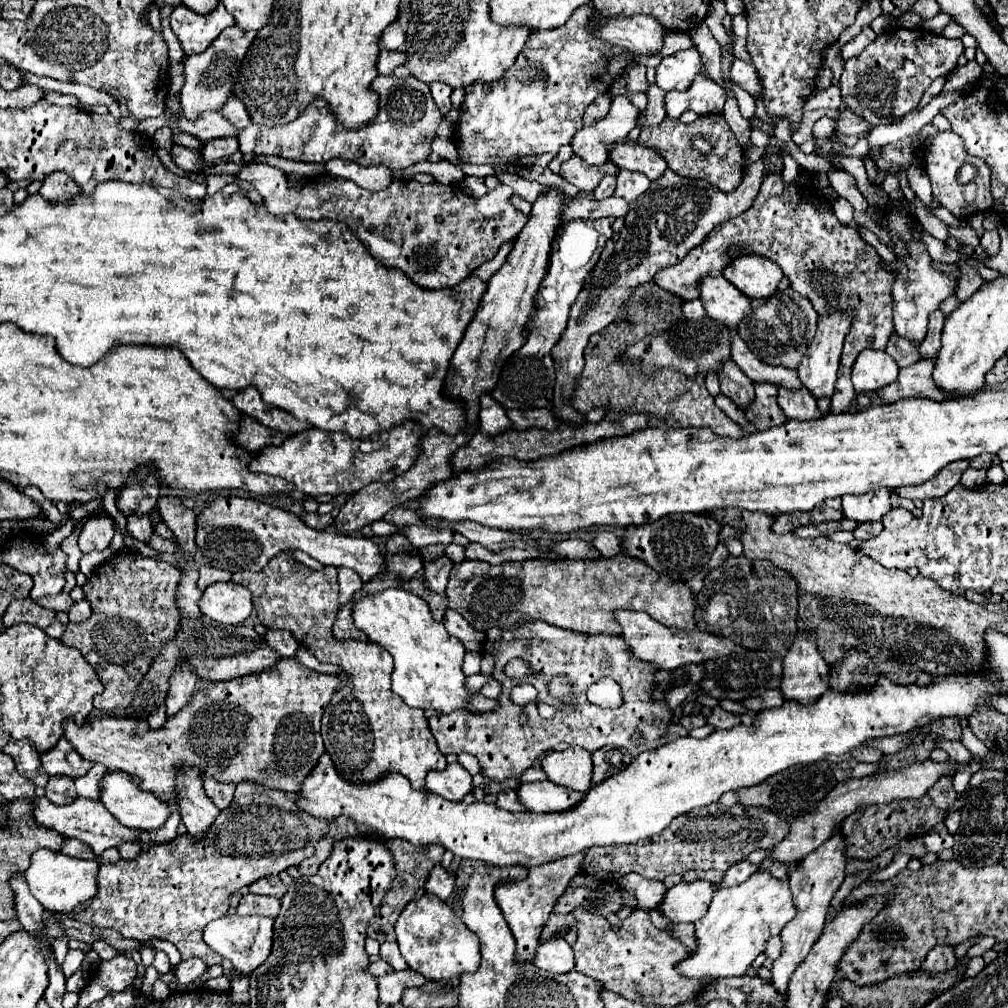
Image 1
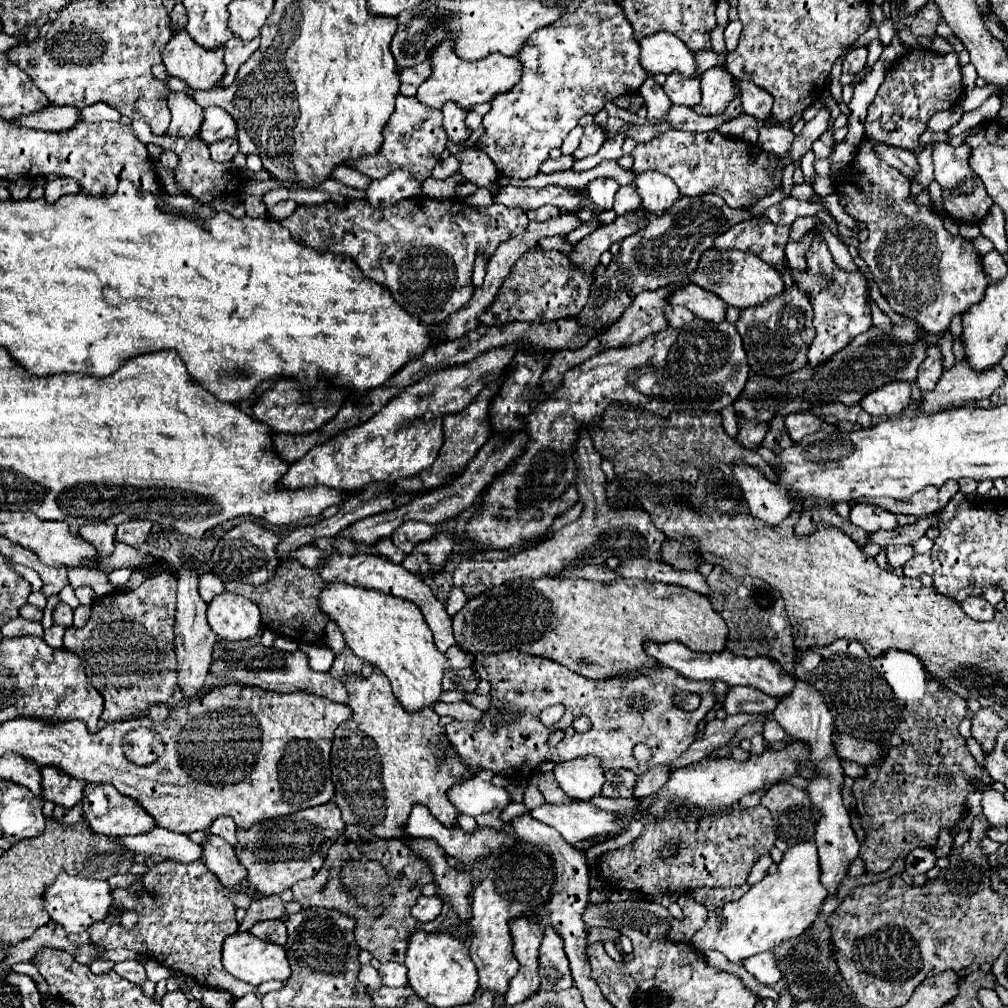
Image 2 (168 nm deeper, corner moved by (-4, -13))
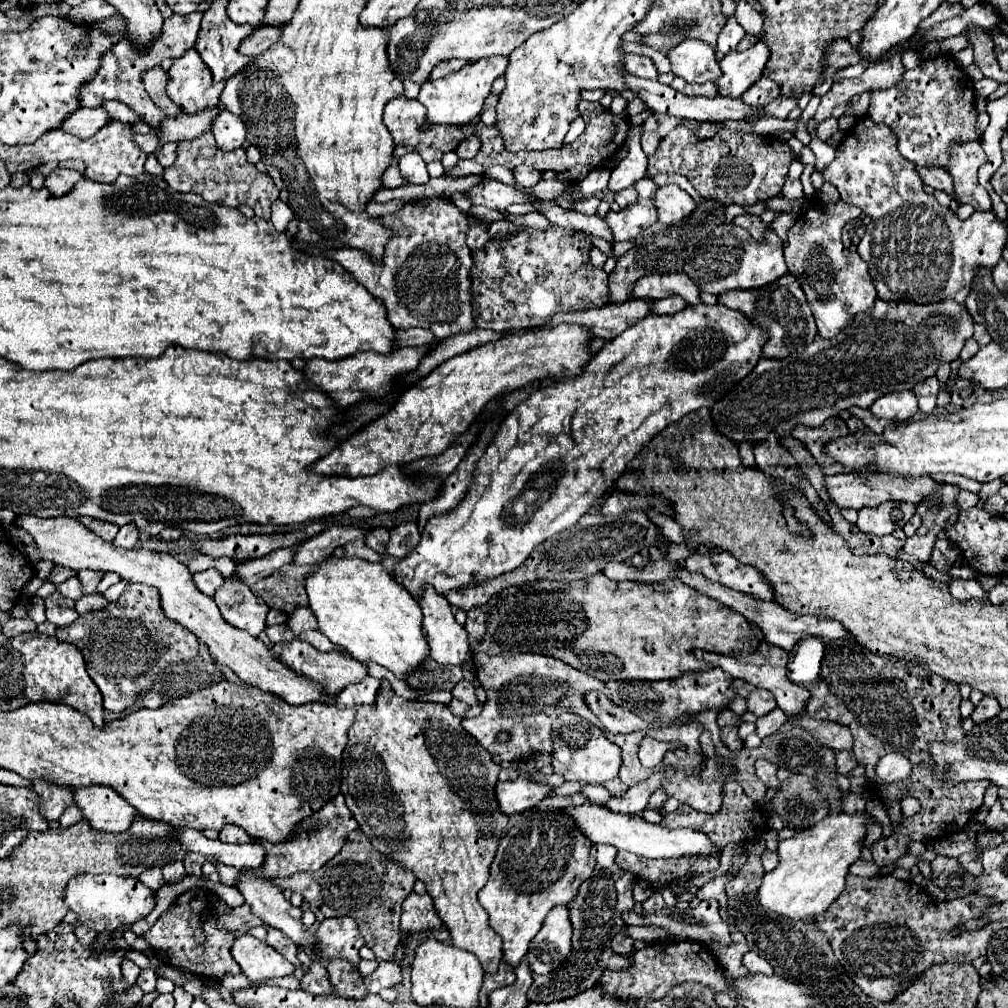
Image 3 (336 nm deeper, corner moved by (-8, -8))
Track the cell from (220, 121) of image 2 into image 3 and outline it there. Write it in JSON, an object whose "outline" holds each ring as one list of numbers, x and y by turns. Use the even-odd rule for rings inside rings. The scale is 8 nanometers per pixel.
{"outline":[[220,105,216,109,204,109,204,113,194,113,194,115,180,115,180,117,166,117,164,123,160,125,160,141,162,145,166,141,184,141,184,139,196,139,200,133,208,133,212,129,214,115,224,111]]}

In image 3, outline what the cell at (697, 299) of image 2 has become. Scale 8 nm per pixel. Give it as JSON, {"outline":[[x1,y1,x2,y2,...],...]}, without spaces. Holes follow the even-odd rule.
{"outline":[[670,273,670,275,648,275,642,277,632,295,636,299,664,299,670,295,682,297,688,305,702,303,700,289,694,281,686,277,686,273]]}

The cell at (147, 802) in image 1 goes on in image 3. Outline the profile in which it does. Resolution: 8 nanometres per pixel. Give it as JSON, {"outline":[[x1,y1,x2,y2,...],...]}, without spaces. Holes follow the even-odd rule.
{"outline":[[88,785,84,789,76,789,74,803,82,809,84,819,88,819,96,831,106,833,126,831,138,815,136,809,124,801,124,797,106,785]]}

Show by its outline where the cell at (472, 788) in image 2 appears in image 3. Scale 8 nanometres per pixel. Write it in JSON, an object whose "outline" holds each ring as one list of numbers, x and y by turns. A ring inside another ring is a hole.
{"outline":[[518,777,516,781,498,781,496,803,504,815,522,813,538,805,550,791,550,785,528,781,524,777]]}

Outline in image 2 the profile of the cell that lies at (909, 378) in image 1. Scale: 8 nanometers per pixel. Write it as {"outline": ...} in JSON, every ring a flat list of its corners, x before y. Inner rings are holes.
{"outline":[[966,360,956,362,952,370,946,370,938,380,936,390,922,394,922,410,924,412,940,412,946,408,956,408,968,402,976,402,980,398,990,398,1004,382,1006,372,1000,364,978,372]]}

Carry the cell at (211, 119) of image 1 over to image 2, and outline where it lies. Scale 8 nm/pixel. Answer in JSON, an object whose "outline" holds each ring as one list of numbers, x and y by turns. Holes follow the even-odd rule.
{"outline":[[168,92,168,110,172,114,172,122,168,126,168,136,184,136,196,138,196,130,200,130,202,108,184,92]]}

